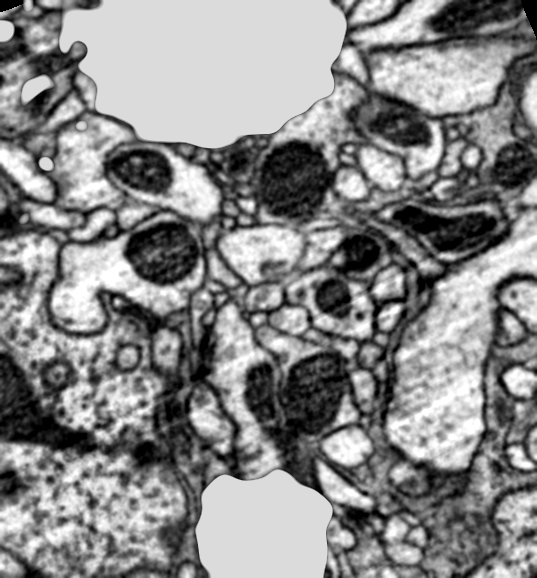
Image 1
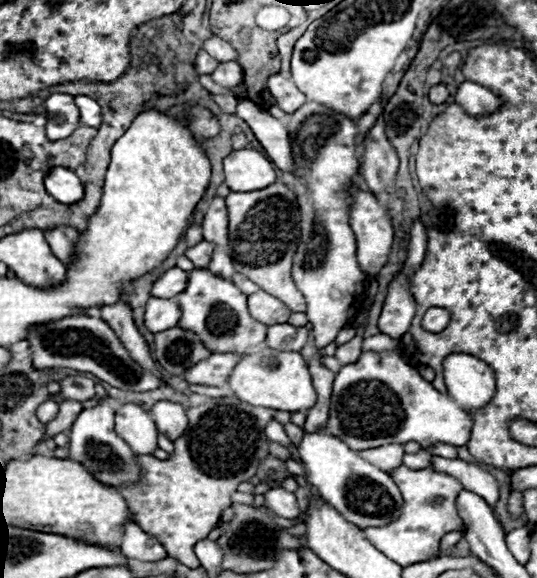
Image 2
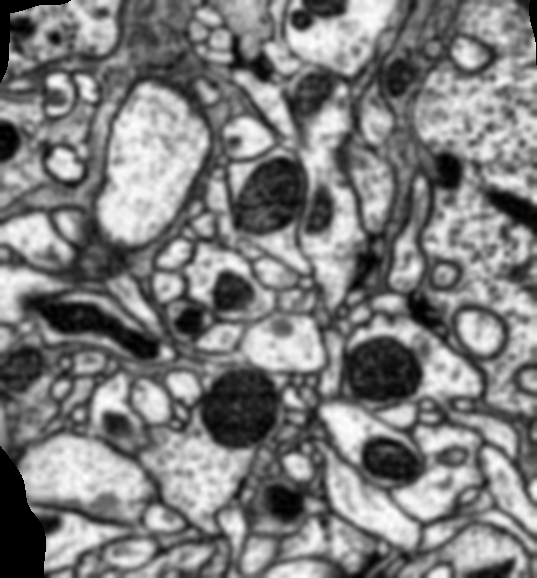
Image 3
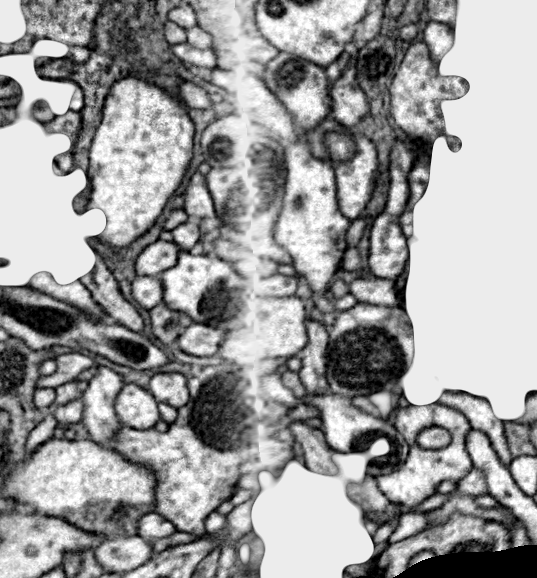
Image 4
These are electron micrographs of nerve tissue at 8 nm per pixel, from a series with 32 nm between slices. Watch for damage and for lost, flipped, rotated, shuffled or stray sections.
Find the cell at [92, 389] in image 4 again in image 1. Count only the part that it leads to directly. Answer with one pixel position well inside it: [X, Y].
[421, 147]

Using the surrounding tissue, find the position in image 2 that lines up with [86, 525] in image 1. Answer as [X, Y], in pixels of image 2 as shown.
[521, 170]

